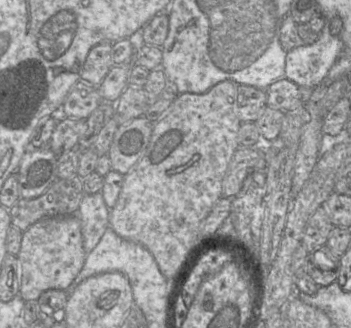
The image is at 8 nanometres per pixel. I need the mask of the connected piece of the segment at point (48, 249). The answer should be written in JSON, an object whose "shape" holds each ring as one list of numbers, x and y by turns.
{"shape":[[76,214,44,218,23,231,16,255,20,267,19,296,24,301,37,300,46,290,67,290,84,265,80,220]]}

